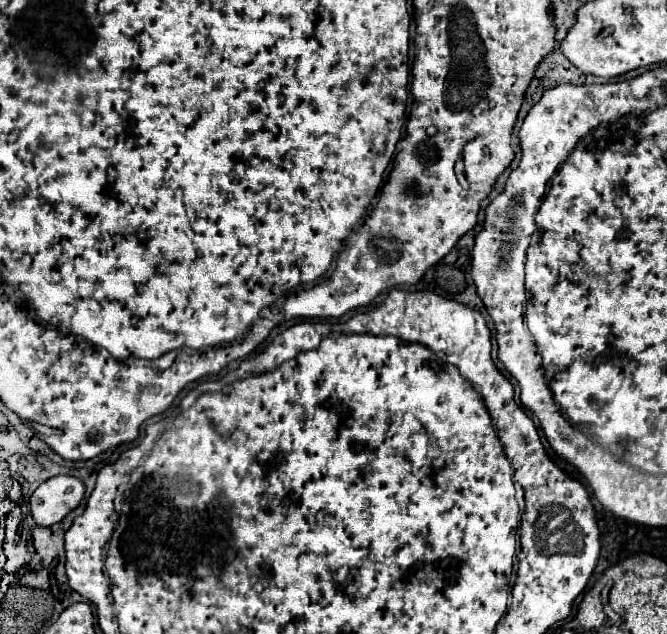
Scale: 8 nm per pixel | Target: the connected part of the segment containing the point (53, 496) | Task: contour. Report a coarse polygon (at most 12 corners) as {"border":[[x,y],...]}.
{"border":[[53,476],[29,498],[39,526],[53,526],[75,510],[85,486]]}

